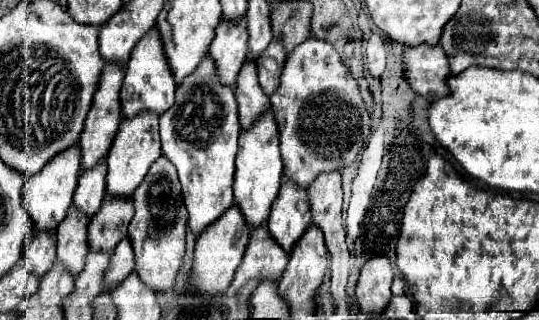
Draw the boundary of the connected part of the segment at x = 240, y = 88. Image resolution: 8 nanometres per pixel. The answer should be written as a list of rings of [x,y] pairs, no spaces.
[[[251,54],[247,56],[237,76],[237,104],[239,104],[239,118],[243,128],[249,128],[255,116],[259,116],[269,108],[269,96],[263,92],[257,80],[257,64],[251,58]]]

